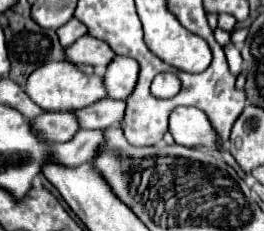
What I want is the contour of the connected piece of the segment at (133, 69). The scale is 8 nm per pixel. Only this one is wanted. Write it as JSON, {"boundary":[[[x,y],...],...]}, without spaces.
{"boundary":[[[114,56],[104,74],[104,86],[108,96],[120,100],[128,98],[128,94],[134,90],[136,74],[138,74],[138,64],[132,58]]]}

